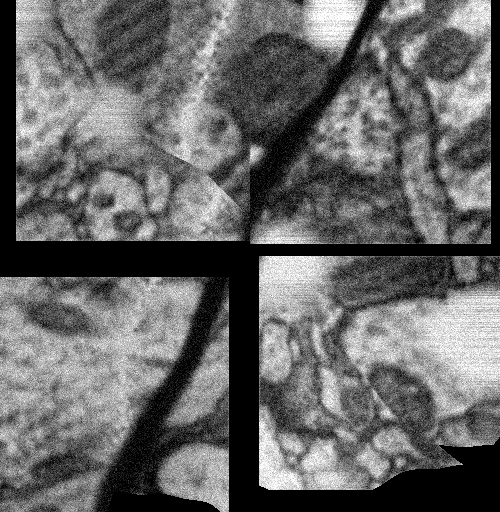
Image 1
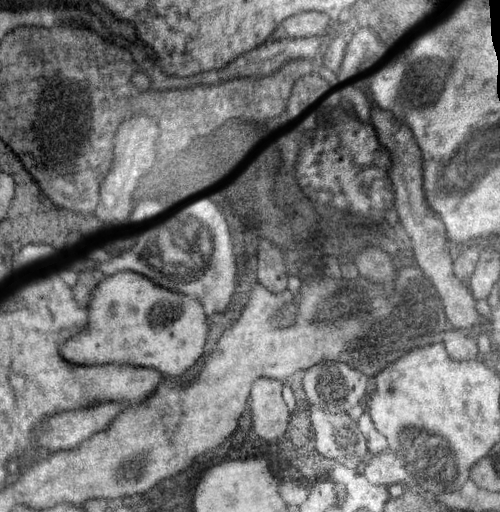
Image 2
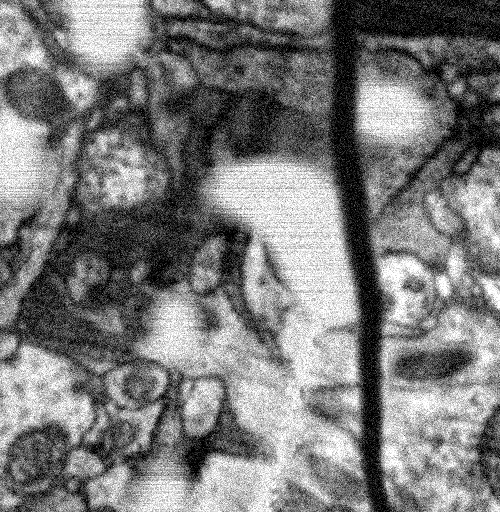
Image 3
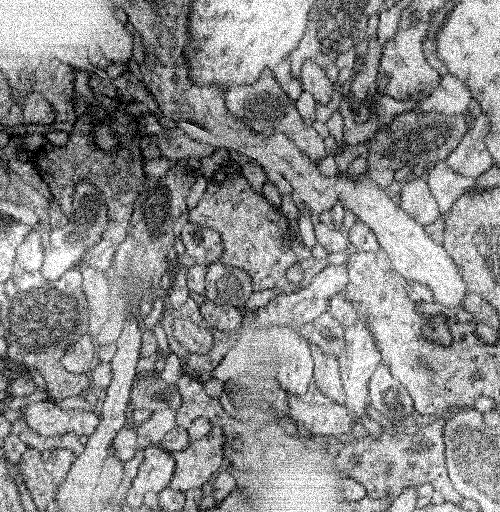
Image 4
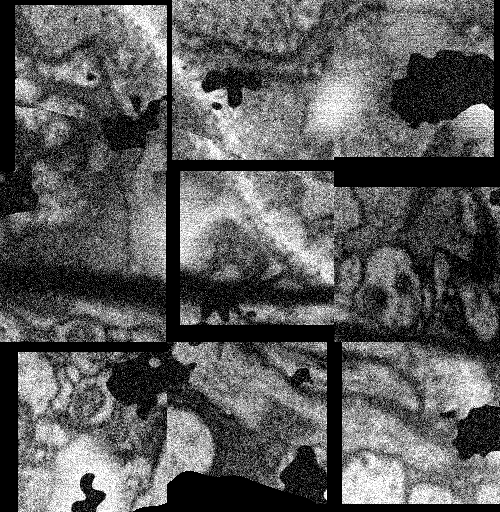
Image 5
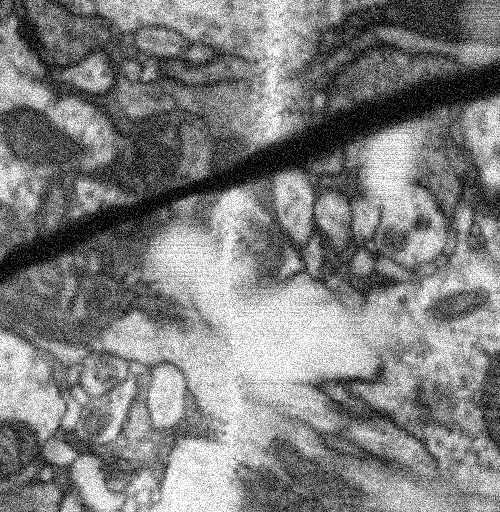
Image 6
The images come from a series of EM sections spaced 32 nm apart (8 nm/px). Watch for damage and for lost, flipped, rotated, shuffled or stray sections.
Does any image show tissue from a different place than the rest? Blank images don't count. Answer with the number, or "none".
4

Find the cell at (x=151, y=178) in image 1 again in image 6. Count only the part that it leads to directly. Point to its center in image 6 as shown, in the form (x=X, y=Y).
(x=365, y=210)

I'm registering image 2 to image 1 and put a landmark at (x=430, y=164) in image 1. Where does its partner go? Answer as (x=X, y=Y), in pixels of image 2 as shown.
(x=424, y=195)

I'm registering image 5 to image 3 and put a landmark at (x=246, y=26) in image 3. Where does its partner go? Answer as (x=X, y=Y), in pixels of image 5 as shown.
(x=225, y=51)

